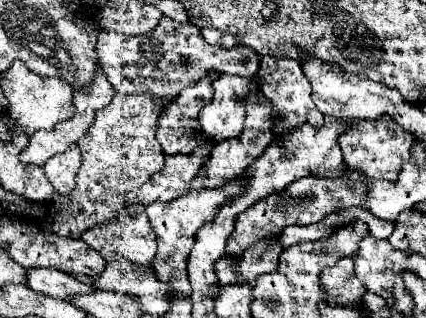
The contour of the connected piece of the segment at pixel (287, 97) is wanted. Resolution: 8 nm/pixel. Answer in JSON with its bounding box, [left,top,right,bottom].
[258,56,324,142]

